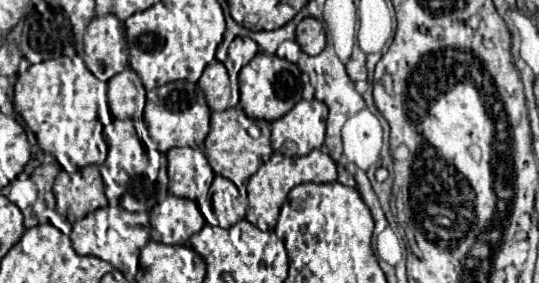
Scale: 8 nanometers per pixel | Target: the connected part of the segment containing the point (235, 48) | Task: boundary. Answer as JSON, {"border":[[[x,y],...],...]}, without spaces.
{"border":[[[236,37],[228,49],[228,57],[224,65],[228,71],[231,82],[230,107],[239,103],[239,81],[238,76],[241,68],[252,61],[252,57],[259,52],[259,46],[250,37]]]}

